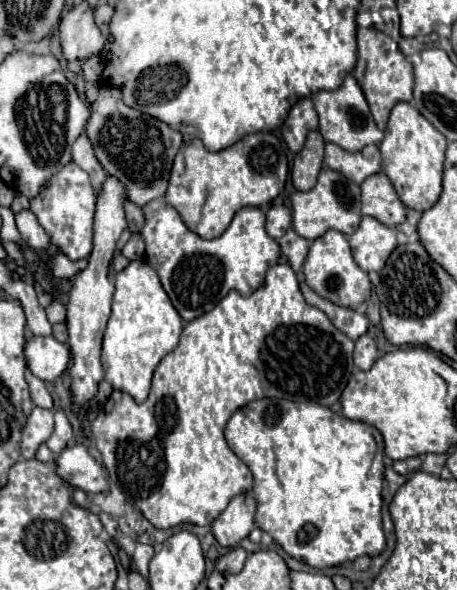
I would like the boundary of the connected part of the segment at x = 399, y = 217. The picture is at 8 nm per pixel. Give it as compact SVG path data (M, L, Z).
M384 173L370 175L362 185L362 215L370 215L386 227L396 227L406 219L406 207Z

